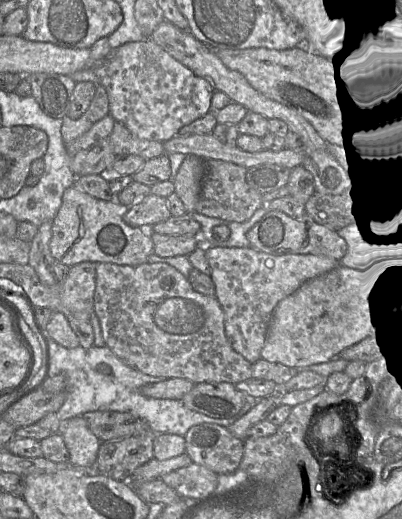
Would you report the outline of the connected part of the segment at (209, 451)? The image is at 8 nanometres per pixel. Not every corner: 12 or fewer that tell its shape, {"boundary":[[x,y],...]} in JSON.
{"boundary":[[214,423],[184,436],[194,463],[218,475],[239,468],[244,440]]}

